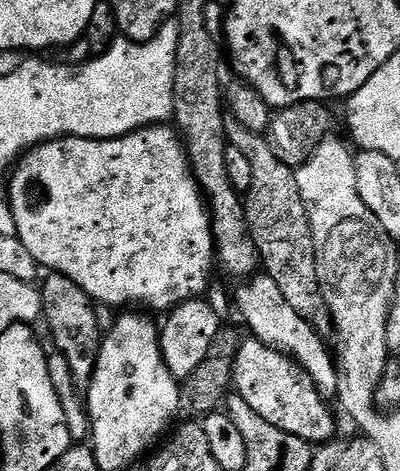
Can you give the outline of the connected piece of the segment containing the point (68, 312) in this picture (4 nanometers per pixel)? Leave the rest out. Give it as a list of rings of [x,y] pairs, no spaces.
[[[51,272],[45,278],[47,280],[43,279],[40,284],[42,311],[44,321],[50,327],[50,336],[54,339],[53,347],[68,360],[68,367],[72,370],[72,378],[77,387],[89,389],[96,362],[100,358],[103,338],[99,323],[96,322],[95,301],[91,300],[87,292],[80,290],[80,286],[72,282],[72,278],[62,276],[59,272]]]

